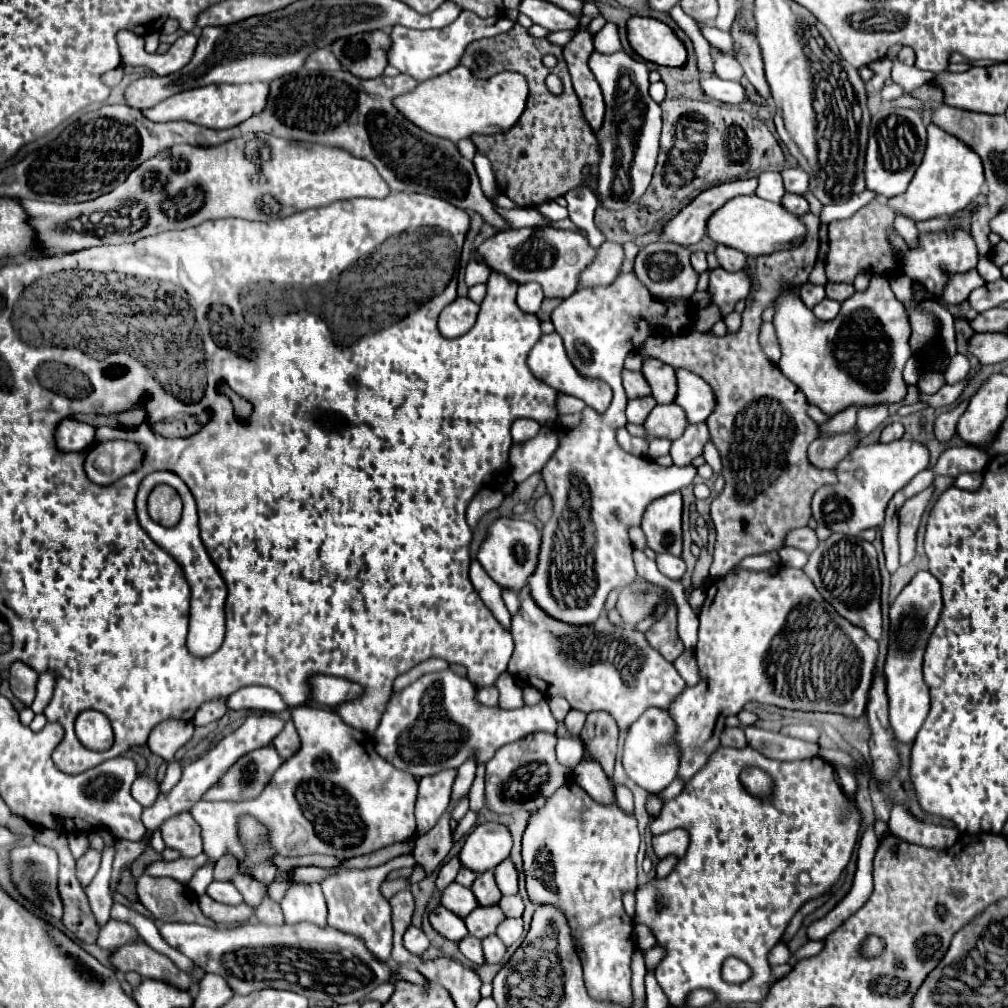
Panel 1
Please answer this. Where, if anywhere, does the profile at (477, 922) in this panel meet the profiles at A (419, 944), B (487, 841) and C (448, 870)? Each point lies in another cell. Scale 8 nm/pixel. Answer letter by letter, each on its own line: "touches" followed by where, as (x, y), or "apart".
A: apart
B: apart
C: apart

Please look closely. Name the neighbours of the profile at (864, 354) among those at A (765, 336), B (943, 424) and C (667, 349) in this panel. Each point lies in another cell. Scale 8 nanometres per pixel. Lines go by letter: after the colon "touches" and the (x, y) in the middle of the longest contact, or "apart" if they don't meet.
A: touches (777, 341)
B: apart
C: touches (793, 383)

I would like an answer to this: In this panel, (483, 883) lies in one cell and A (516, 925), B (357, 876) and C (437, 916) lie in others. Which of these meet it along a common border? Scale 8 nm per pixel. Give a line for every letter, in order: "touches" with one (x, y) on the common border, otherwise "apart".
A: apart
B: apart
C: apart

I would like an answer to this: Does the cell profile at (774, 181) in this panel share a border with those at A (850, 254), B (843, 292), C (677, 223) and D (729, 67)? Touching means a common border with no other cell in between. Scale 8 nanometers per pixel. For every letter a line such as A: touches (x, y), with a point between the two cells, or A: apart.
A: apart
B: apart
C: touches (757, 184)
D: apart

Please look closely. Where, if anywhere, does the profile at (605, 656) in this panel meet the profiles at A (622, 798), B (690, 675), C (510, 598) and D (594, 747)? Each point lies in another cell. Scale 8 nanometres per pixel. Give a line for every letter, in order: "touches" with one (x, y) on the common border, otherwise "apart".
A: apart
B: touches (678, 674)
C: touches (519, 603)
D: touches (608, 713)

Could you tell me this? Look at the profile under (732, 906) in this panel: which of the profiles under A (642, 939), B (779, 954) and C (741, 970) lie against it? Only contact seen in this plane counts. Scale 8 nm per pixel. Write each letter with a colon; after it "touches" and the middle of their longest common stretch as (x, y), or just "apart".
A: touches (649, 930)
B: touches (770, 951)
C: touches (742, 961)

